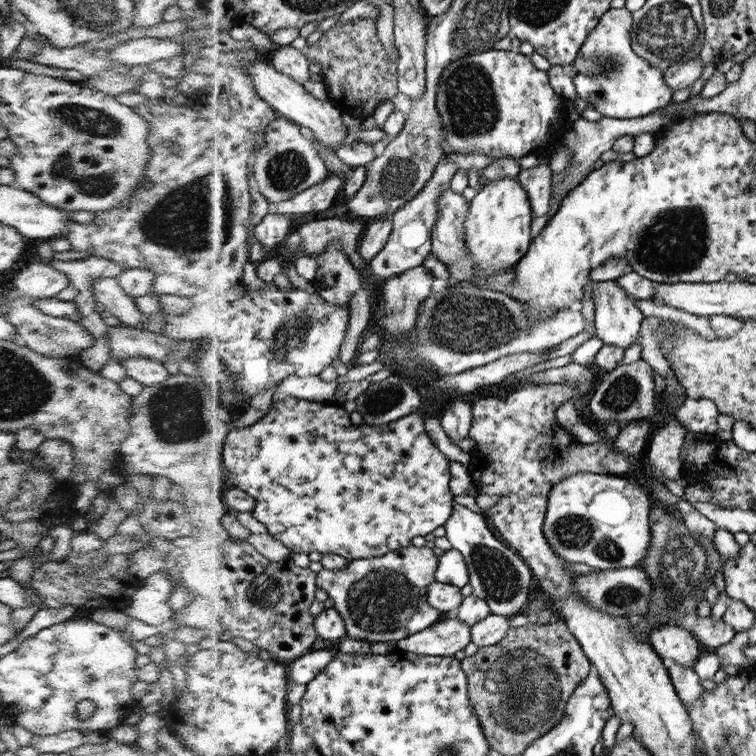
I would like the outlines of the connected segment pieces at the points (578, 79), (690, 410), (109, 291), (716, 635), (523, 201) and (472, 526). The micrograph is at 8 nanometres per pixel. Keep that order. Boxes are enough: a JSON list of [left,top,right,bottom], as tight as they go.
[[569,7,675,117],[676,398,720,434],[93,277,149,329],[681,611,736,650],[463,177,533,276],[445,499,537,616]]

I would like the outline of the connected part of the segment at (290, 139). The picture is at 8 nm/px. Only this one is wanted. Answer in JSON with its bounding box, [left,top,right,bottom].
[254,116,332,202]

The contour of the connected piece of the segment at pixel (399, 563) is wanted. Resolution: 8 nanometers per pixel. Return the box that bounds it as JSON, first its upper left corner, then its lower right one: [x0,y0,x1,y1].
[318,546,446,645]

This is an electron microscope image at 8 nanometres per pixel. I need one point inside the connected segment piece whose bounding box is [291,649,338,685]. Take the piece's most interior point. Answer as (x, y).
(304, 670)

